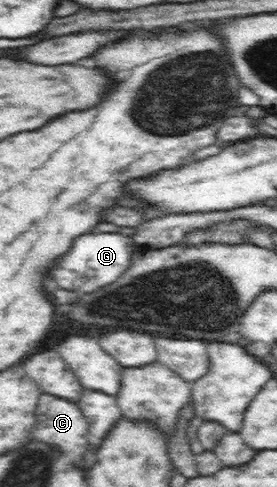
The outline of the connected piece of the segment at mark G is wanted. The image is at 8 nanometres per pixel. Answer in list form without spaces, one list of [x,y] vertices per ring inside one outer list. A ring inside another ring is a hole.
[[[92,233],[84,234],[74,239],[72,249],[62,257],[62,261],[52,269],[52,281],[68,291],[92,293],[98,287],[114,283],[121,273],[130,267],[132,254],[139,251],[138,245],[130,236],[121,233]]]

